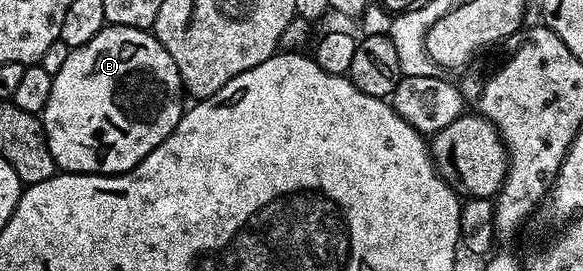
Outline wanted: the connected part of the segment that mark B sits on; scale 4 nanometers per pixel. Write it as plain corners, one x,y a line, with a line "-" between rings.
105,24
104,29
98,31
94,39
90,39
90,43
65,52
65,54
64,62
58,67
55,66
50,99
46,99
46,107
42,114
46,143
50,147
50,155
54,159
57,170
66,173
102,173
105,175
130,172
135,165
142,163
142,159
146,159
146,155
150,155
150,151
154,151
154,147
158,147
158,143
162,143
162,139
166,139
166,135
170,135
170,131
174,131
174,127
179,123
186,108
184,84
178,75
178,66
175,65
174,59
170,59
170,51
166,51
166,47
162,47
160,40
149,30

